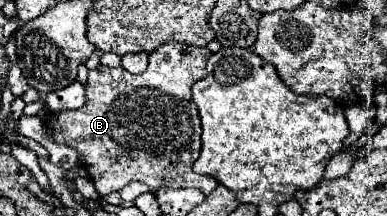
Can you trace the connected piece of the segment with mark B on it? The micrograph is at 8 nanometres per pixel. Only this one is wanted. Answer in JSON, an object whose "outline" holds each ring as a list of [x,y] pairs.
{"outline":[[[169,42],[159,46],[149,56],[149,66],[141,74],[131,74],[123,66],[109,68],[99,64],[99,68],[89,70],[87,80],[87,102],[77,110],[65,112],[47,112],[45,116],[45,134],[59,144],[71,146],[79,152],[79,164],[87,170],[89,180],[97,186],[101,196],[109,192],[119,192],[129,182],[143,182],[149,186],[149,192],[161,188],[197,188],[205,196],[217,188],[217,180],[207,174],[193,172],[193,162],[199,158],[201,150],[201,120],[197,106],[191,98],[191,86],[205,78],[205,62],[211,56],[207,46],[189,46],[181,42]]]}

